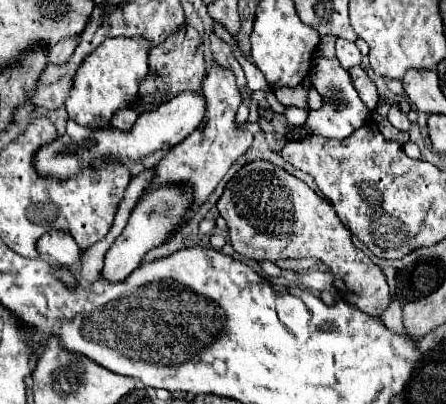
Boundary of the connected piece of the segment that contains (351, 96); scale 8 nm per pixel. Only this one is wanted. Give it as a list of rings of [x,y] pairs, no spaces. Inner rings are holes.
[[[322,56],[314,62],[310,76],[312,76],[312,86],[324,98],[324,104],[318,110],[308,114],[308,122],[306,122],[308,134],[316,134],[316,136],[324,136],[324,138],[336,138],[336,140],[348,138],[354,130],[358,130],[366,122],[366,118],[370,114],[370,110],[360,100],[352,80],[350,80],[348,70],[344,70],[336,58],[324,58]]]

